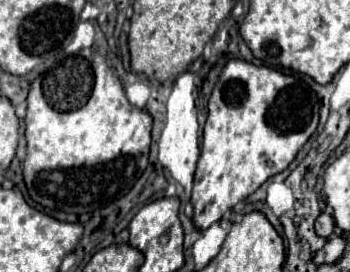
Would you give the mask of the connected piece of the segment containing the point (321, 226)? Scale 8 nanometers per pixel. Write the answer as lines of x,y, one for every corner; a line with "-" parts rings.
324,210
316,218
316,234
324,236
324,238
330,238
334,234
334,220
332,220
332,214
328,210

